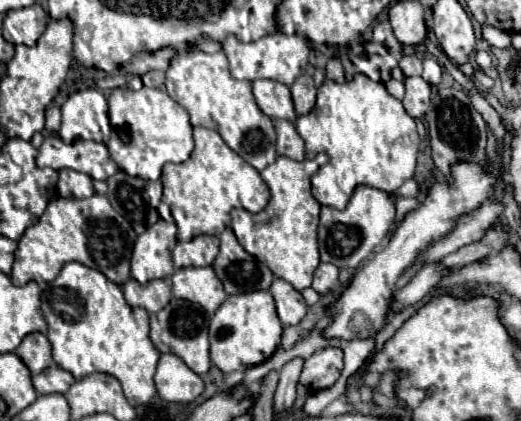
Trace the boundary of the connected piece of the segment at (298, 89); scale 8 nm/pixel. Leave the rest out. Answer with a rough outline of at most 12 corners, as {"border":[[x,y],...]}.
{"border":[[311,75],[291,85],[297,115],[313,109],[317,89]]}

